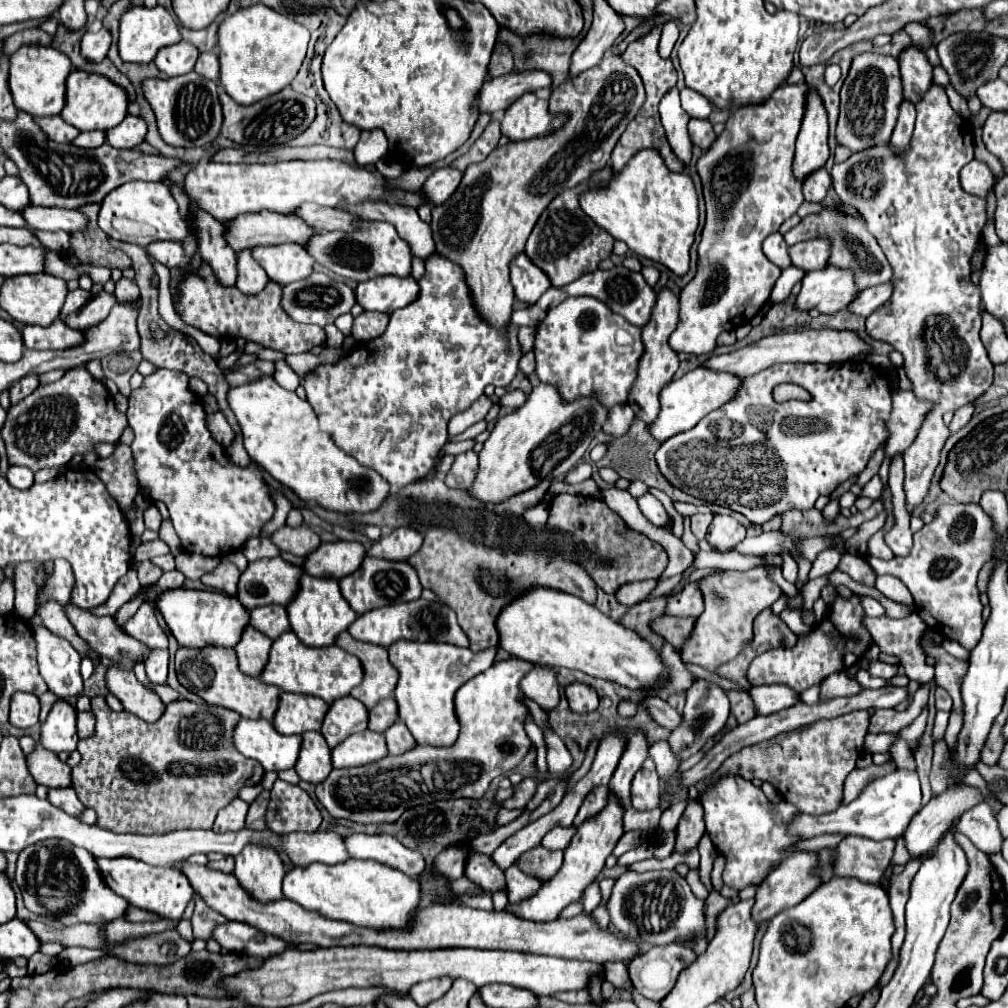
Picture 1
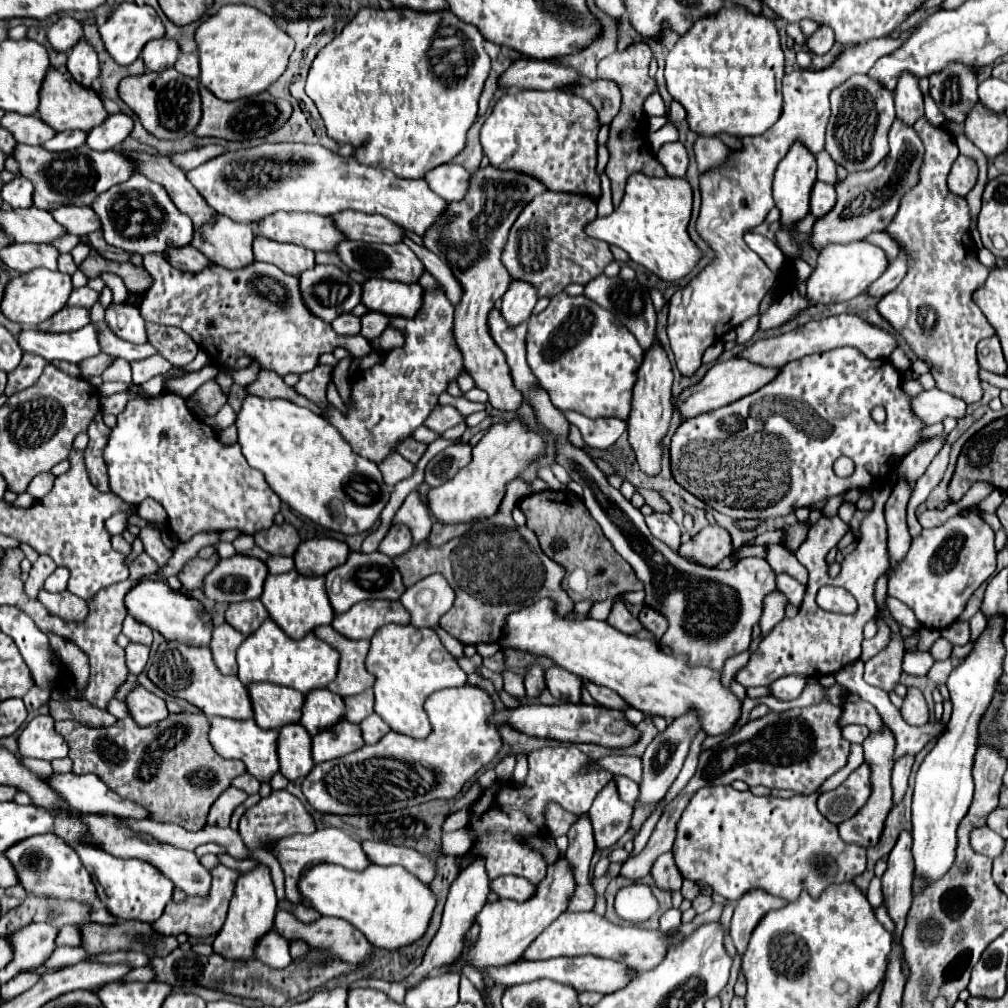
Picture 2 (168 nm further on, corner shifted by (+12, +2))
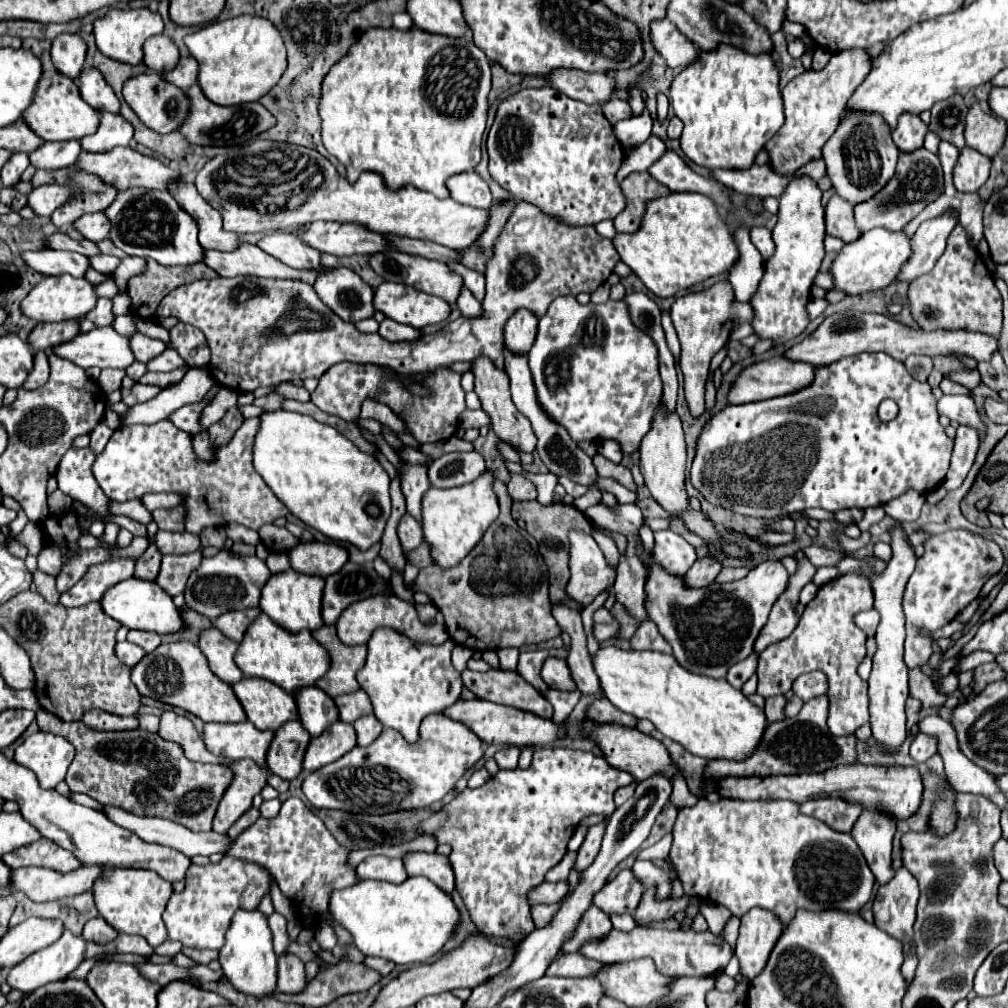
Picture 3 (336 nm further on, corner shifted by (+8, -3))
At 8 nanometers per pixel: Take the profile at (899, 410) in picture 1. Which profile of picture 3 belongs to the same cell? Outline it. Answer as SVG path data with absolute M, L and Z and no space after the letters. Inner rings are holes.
M943 395L937 401L937 413L949 417L951 421L957 421L959 425L977 427L979 437L983 437L985 433L985 427L979 419L979 413L971 395Z

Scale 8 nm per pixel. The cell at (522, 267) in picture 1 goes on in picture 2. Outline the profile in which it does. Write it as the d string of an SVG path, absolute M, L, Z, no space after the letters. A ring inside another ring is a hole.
M513 282L503 294L501 314L509 326L519 326L529 320L537 304L537 294L527 286L527 282Z

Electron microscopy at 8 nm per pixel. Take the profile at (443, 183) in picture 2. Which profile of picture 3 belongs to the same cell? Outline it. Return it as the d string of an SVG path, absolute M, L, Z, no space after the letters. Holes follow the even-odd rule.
M475 171L453 175L451 179L447 179L447 189L449 195L461 205L483 207L483 209L491 207L493 199L491 199L489 185Z

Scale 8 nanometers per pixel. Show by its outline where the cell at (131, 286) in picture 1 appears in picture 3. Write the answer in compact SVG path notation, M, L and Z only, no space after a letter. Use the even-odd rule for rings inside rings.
M133 333L129 337L129 345L131 345L131 351L133 351L135 359L143 361L143 363L153 359L155 355L159 355L167 347L161 339L151 339L151 337L143 335L143 333Z

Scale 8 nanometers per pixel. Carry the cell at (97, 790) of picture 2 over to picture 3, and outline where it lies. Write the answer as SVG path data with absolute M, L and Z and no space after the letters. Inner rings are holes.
M103 805L103 811L105 811L105 815L107 815L113 823L117 823L117 825L121 825L121 827L133 831L133 833L139 835L143 841L147 841L147 843L159 843L159 845L177 849L177 851L181 851L181 853L187 855L187 857L225 853L225 849L227 849L229 843L231 843L231 839L229 839L227 835L219 835L219 833L215 833L215 831L193 833L193 831L189 831L187 827L181 827L179 823L169 821L169 819L163 819L163 817L139 817L139 815L127 813L127 811L119 809L119 807L107 807L107 805ZM127 815L129 815L129 819L127 819Z

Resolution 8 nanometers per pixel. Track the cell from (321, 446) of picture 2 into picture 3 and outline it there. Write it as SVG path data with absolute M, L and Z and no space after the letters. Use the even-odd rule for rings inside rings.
M265 411L259 417L259 431L253 441L253 467L263 477L267 487L279 497L287 509L305 525L321 531L333 541L351 543L359 549L369 549L381 541L385 523L391 515L389 499L389 475L375 461L373 455L359 451L349 439L345 439L331 425L319 423L309 415L291 411Z

